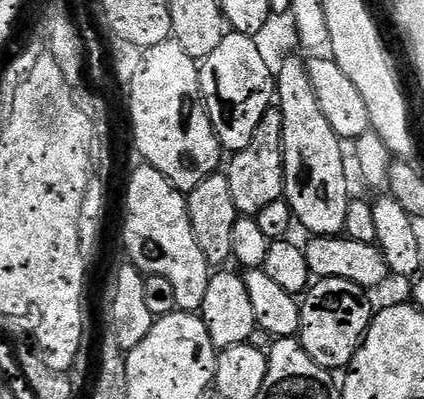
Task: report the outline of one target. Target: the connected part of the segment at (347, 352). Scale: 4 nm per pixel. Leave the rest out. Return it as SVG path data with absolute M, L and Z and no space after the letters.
M345 278L316 279L308 287L301 300L297 339L317 366L343 370L350 365L371 326L373 307L367 296L370 296L368 289L345 282Z

